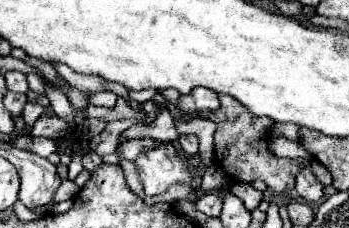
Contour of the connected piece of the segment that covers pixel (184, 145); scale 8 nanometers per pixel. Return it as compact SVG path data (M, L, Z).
M189 134L189 136L179 136L179 146L185 154L197 154L197 148L199 148L199 140L195 134Z

